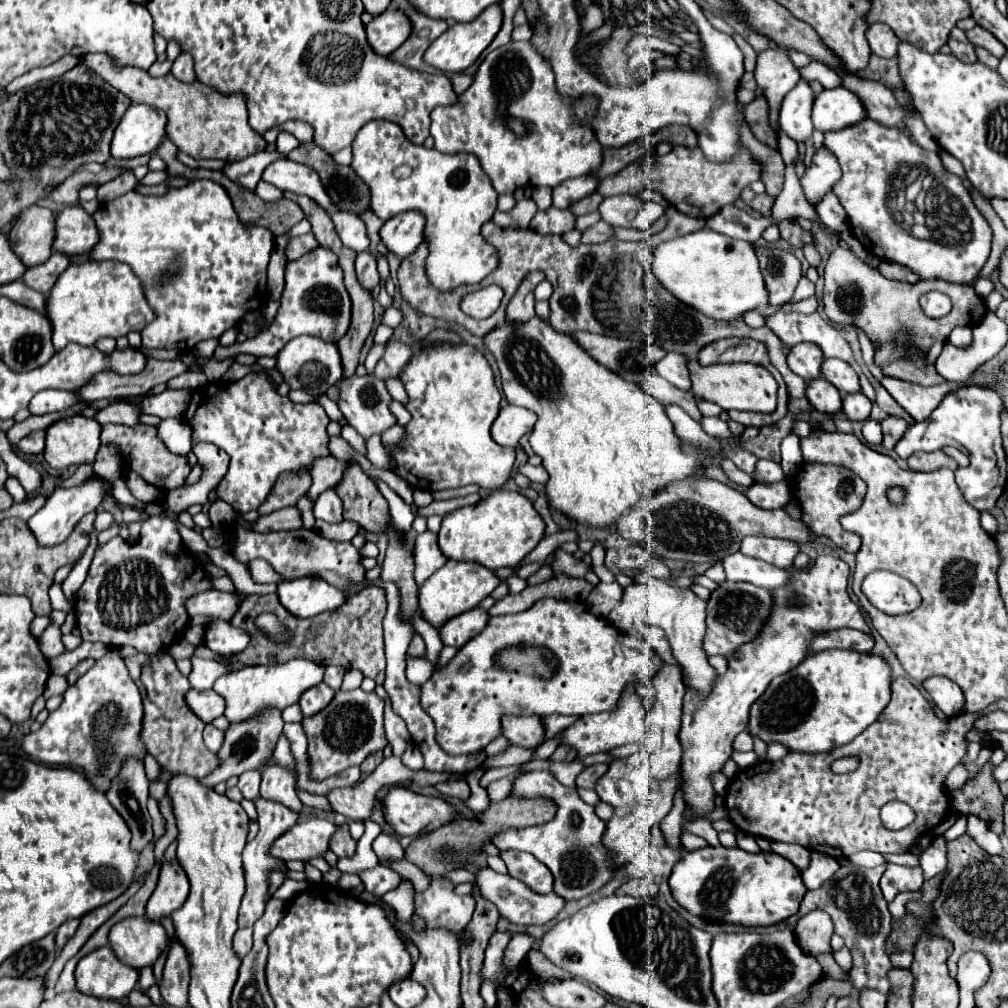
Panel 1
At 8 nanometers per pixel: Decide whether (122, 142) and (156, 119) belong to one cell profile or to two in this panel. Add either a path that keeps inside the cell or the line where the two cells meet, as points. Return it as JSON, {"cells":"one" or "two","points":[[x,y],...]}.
{"cells":"one","points":[[138,130]]}

